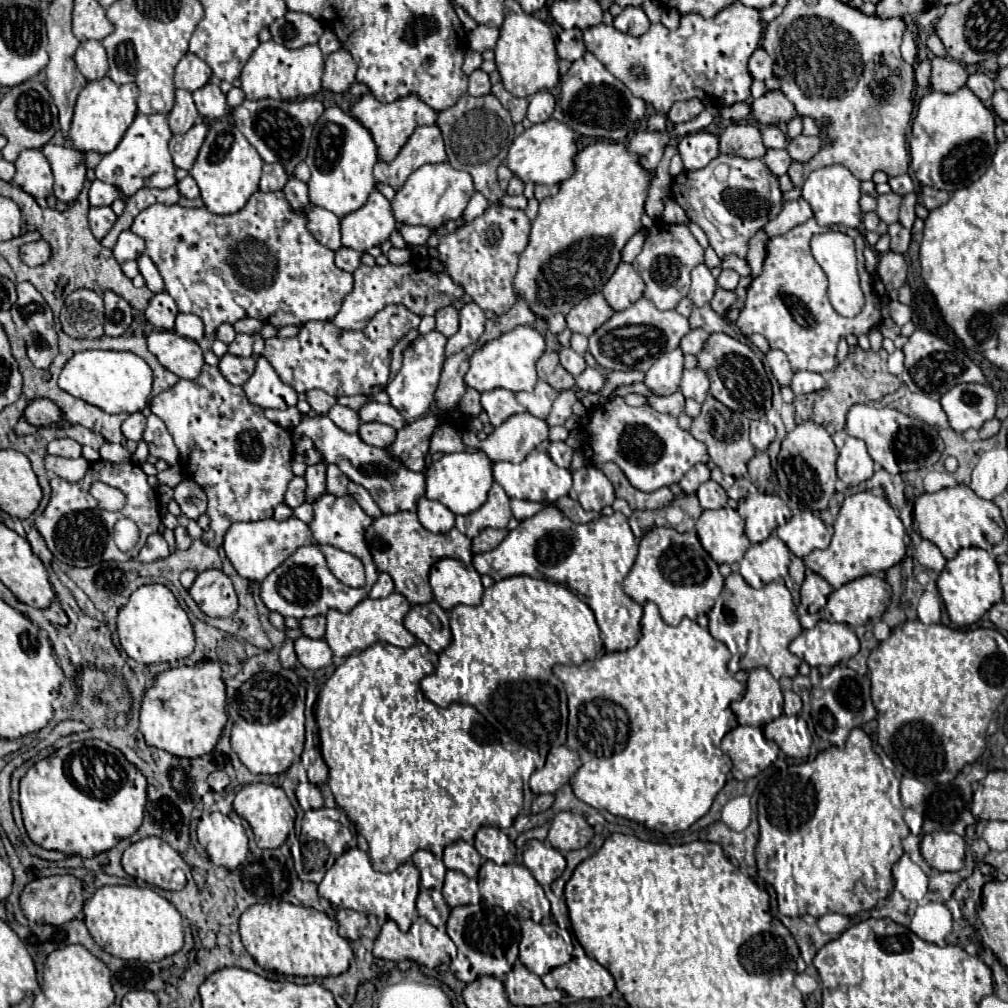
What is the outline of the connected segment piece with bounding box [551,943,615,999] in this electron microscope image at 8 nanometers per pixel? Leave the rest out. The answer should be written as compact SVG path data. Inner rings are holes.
M575 943L573 959L551 970L551 974L557 987L575 999L597 999L609 995L615 989L611 973L595 959L587 957L579 943Z

